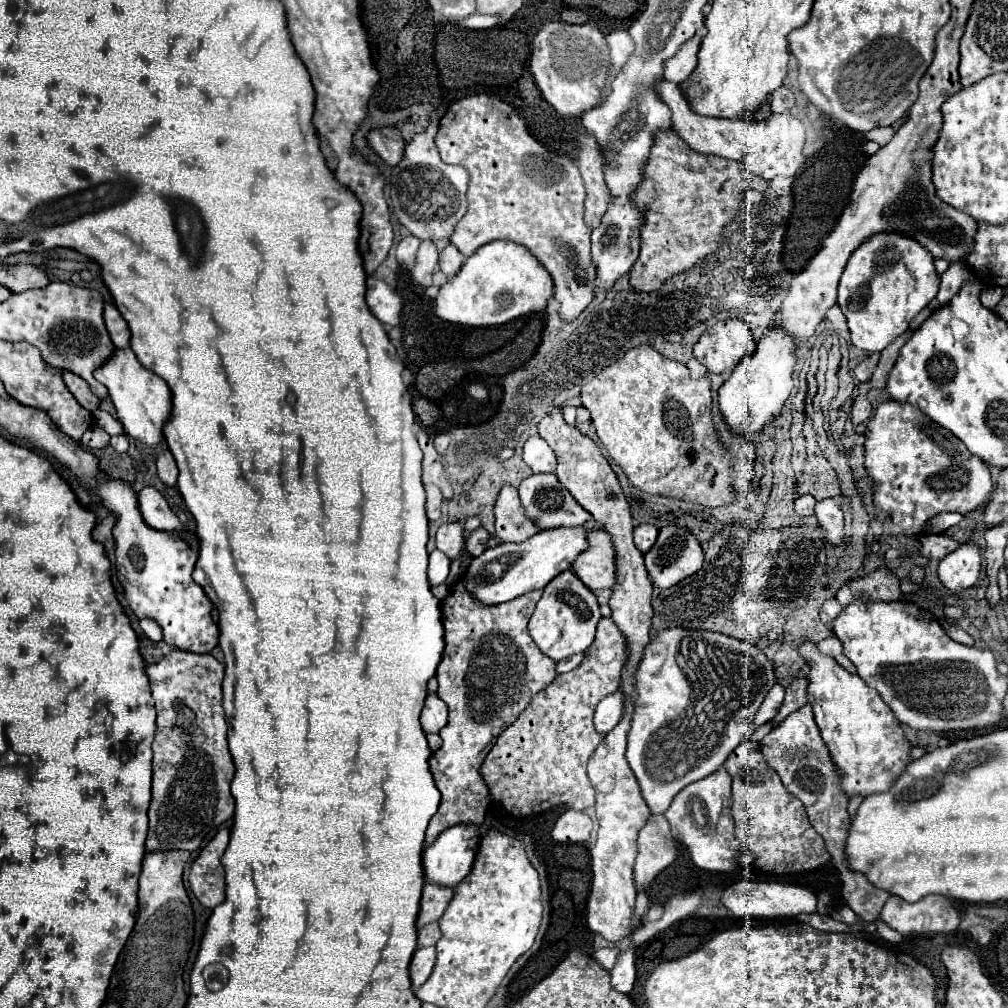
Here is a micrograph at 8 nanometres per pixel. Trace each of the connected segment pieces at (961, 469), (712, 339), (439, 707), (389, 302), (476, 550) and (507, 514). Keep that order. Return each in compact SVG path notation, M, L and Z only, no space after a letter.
M895 400L879 404L873 416L867 420L865 470L873 480L875 508L887 512L891 516L891 522L899 528L921 530L933 516L941 512L969 514L975 508L983 506L993 492L993 480L989 468L983 464L981 458L973 456L959 438L955 438L949 430L941 428L939 424L931 422L911 404L901 404Z
M723 320L717 322L715 326L711 326L711 330L707 330L699 342L695 344L695 358L713 374L721 374L725 370L733 370L745 356L755 352L755 340L751 336L749 326L743 320Z
M429 692L425 708L421 712L421 726L425 732L439 732L445 724L447 724L447 704L435 692Z
M367 278L367 304L371 312L385 324L385 326L397 326L399 314L401 314L401 298L395 294L393 288L389 288L383 280Z
M481 526L477 530L473 530L467 538L467 548L469 548L469 554L471 556L479 556L483 550L485 550L485 544L489 540L489 532Z
M503 486L495 502L495 536L501 542L521 542L535 532L539 532L539 528L523 514L517 490L513 486Z

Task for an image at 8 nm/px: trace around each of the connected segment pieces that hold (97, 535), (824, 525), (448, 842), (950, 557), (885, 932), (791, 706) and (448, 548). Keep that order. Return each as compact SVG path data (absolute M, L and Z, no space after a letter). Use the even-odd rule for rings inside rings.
M111 514L105 520L97 522L97 526L93 528L93 540L101 542L101 544L111 542L111 528L113 528L113 524L115 524L115 516L111 516Z
M833 498L821 500L815 506L815 516L827 542L831 542L833 546L841 546L845 542L845 518L839 504Z
M465 824L447 828L425 852L425 882L455 888L471 870L479 844L479 828Z
M973 542L961 544L939 562L937 572L943 586L953 594L971 588L981 574L981 548Z
M875 920L875 926L877 926L877 932L881 934L881 938L885 938L887 942L891 942L891 944L897 944L897 942L901 942L903 940L903 936L897 932L897 930L893 930L891 926L885 926L883 924L883 920Z
M793 678L793 682L787 686L785 700L779 708L779 714L777 714L777 718L771 720L771 724L775 726L779 720L783 720L791 712L803 708L805 704L807 704L807 678Z
M455 520L455 522L447 522L447 524L439 526L439 530L437 530L437 550L447 554L451 560L465 558L467 550L465 550L463 532L465 532L465 520Z

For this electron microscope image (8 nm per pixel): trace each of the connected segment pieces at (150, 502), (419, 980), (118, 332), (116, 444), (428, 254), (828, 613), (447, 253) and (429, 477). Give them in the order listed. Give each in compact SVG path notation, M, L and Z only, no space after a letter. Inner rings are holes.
M145 486L139 492L139 508L147 526L155 530L187 530L187 524L177 518L165 496L153 486Z
M435 946L417 948L411 960L411 968L409 968L413 988L419 988L427 982L429 974L433 972L433 966L435 966Z
M105 304L105 324L107 324L107 330L111 334L111 340L115 342L117 348L129 348L129 342L131 342L131 330L125 322L125 318L121 316L121 312L117 310L115 304Z
M117 434L117 436L111 436L111 442L109 442L109 444L113 446L113 450L115 450L115 452L125 454L125 452L129 450L129 436L127 436L127 434Z
M423 240L417 250L415 266L411 270L411 276L415 278L415 282L421 284L423 288L431 286L431 274L433 274L435 264L437 264L437 248L431 240Z
M835 598L833 600L827 600L823 604L823 608L821 608L821 622L823 624L831 624L841 614L841 610L843 610L843 606Z
M447 244L439 254L439 266L447 276L453 276L463 262L465 262L465 256L453 244Z
M421 444L423 450L423 482L431 482L435 486L439 486L439 490L443 492L445 498L451 498L451 486L445 474L445 468L441 464L441 456L437 454L433 444Z

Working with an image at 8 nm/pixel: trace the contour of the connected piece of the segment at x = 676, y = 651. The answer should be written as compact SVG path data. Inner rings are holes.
M667 628L647 644L637 670L637 698L627 738L627 762L653 814L663 814L677 792L723 766L731 750L755 730L753 718L773 684L773 664L761 650L719 632Z

